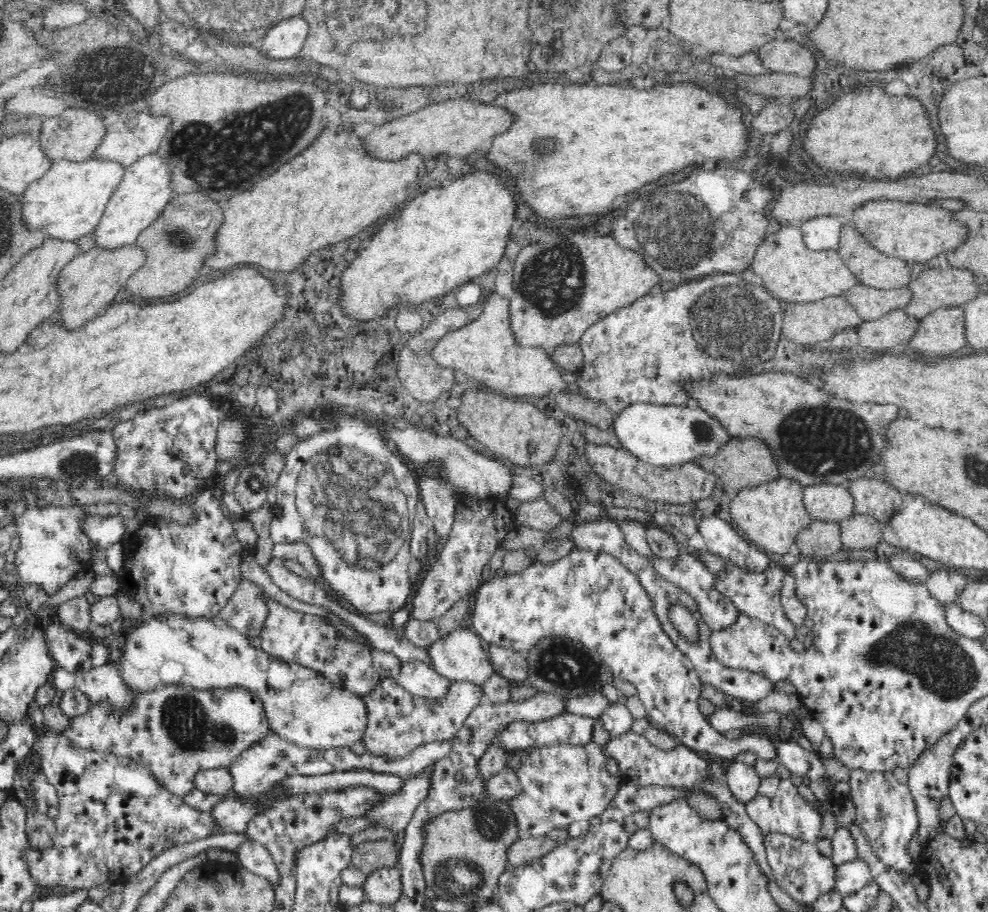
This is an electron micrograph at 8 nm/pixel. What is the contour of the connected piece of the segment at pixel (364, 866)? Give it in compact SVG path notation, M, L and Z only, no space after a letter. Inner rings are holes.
M366 840L354 847L351 866L369 875L380 868L398 866L399 856L395 841Z

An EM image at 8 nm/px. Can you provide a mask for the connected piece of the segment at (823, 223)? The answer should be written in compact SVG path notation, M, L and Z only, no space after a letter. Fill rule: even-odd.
M820 216L801 224L804 240L816 250L839 248L839 236L846 218L841 216Z

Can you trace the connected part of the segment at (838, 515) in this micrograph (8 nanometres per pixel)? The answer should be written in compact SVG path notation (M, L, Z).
M811 484L803 489L804 503L814 519L838 522L855 513L847 484Z

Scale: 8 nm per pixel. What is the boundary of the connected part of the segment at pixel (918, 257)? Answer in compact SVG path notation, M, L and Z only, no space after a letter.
M870 201L864 206L860 206L858 210L851 213L850 219L860 231L864 233L864 237L874 245L877 249L888 255L894 255L907 262L921 262L936 258L942 252L952 251L964 244L970 238L970 226L964 221L959 220L955 216L955 212L949 209L941 208L936 205L923 204L915 201Z

